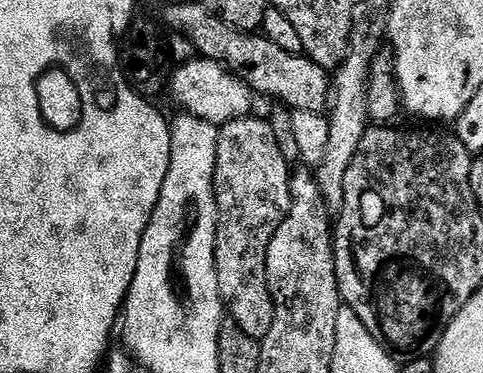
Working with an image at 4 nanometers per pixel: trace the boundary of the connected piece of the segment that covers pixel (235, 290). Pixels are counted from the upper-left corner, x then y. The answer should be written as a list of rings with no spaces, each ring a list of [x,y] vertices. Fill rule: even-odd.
[[[244,118],[234,120],[219,128],[217,142],[217,166],[215,167],[215,201],[219,207],[219,225],[215,235],[215,269],[219,283],[219,296],[230,319],[249,338],[262,341],[273,326],[275,307],[269,294],[269,282],[265,274],[265,258],[269,254],[269,242],[277,234],[277,226],[287,217],[291,205],[292,169],[287,169],[283,148],[275,137],[275,132],[263,120]]]

